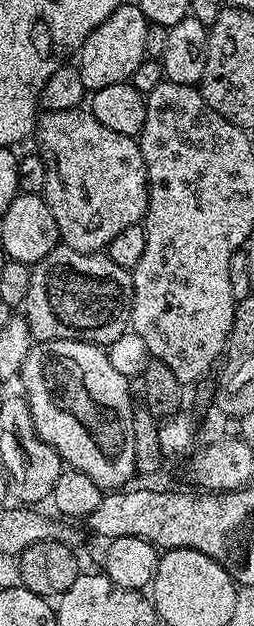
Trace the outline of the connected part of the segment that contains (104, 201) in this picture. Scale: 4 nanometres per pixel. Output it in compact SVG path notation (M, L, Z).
M85 107L42 112L36 121L37 155L46 167L44 199L56 218L65 247L102 252L128 226L146 215L148 182L144 154L137 139L108 130Z

